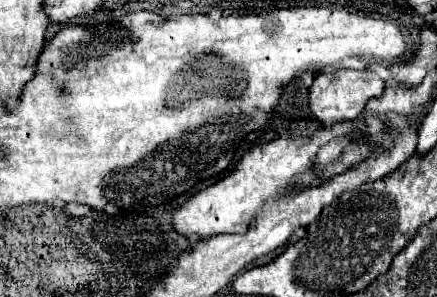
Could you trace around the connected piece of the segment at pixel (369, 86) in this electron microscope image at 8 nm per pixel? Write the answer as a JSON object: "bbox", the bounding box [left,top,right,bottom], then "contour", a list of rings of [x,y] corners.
{"bbox":[310,68,384,126],"contour":[[[370,68],[322,72],[314,78],[314,82],[310,86],[310,110],[324,126],[332,126],[338,120],[352,120],[352,118],[360,116],[366,100],[378,98],[378,96],[382,96],[382,92],[384,92],[384,82]]]}

